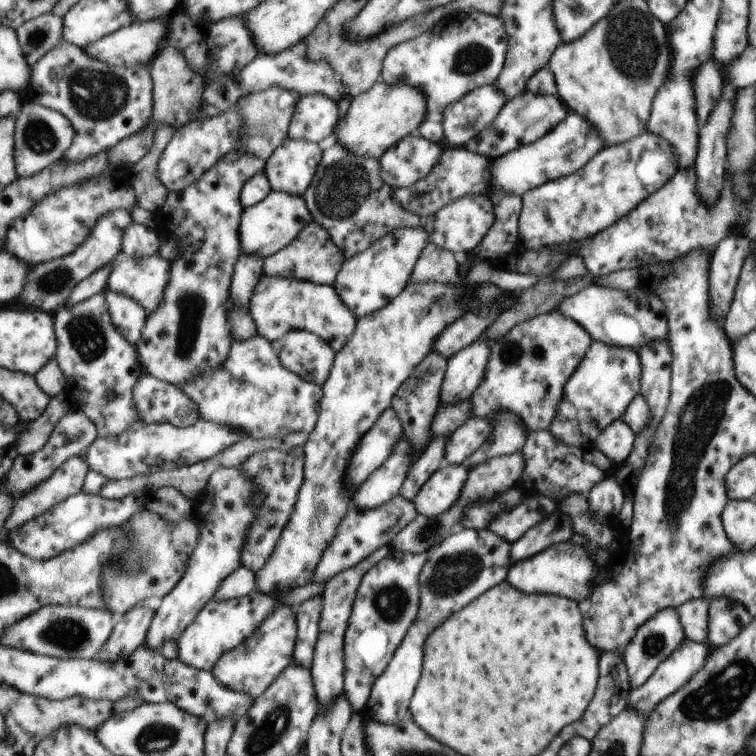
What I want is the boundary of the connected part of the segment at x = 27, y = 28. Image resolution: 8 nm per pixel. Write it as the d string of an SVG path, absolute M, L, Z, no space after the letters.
M47 13L26 22L17 32L28 63L33 68L36 62L64 41L64 17Z

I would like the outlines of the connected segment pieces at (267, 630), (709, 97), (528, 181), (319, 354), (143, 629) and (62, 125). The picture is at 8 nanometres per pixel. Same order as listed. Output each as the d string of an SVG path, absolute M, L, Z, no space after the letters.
M279 603L257 631L243 640L238 647L233 647L223 654L209 672L231 690L245 693L250 698L259 696L270 686L279 672L293 662L297 630L297 614L293 608Z
M707 59L695 72L693 78L694 96L699 96L699 124L703 124L720 95L722 76L719 68L714 65L714 59Z
M572 112L566 116L563 124L558 124L551 131L546 132L541 139L506 152L505 155L497 159L490 159L488 164L488 184L490 187L488 188L487 198L491 199L491 196L499 195L500 193L517 196L525 195L527 191L533 190L543 183L570 175L576 171L575 168L579 171L603 148L603 144L605 142L603 142L601 134L597 132L597 129L589 124L589 121L583 118L583 116Z
M297 329L286 332L281 339L270 342L278 359L303 380L321 386L334 361L334 350L312 332Z
M135 605L125 611L99 653L99 660L116 663L119 659L130 656L137 647L144 644L153 616L154 610L143 605Z
M26 101L17 115L15 160L18 176L30 177L45 171L52 164L61 161L70 150L76 137L76 130L69 116L62 112L41 106L35 101Z

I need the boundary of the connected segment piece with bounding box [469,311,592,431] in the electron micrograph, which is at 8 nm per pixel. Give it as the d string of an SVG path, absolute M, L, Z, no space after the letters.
M551 311L513 325L503 337L491 342L485 376L470 396L475 417L487 418L500 409L517 414L529 431L549 428L565 381L592 343L578 322Z

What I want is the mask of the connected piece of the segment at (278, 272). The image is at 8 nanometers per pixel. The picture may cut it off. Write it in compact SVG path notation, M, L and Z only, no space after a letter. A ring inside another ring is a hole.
M314 221L307 223L286 247L265 258L262 274L268 277L291 277L311 281L318 285L332 286L337 271L344 261L344 254L337 248L327 231Z

